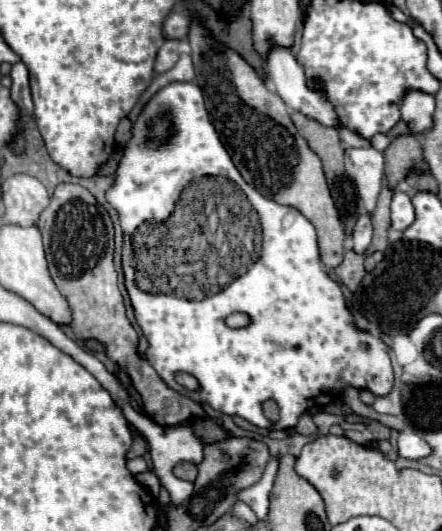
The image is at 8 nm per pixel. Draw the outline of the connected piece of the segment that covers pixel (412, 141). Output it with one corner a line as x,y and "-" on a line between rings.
401,135
393,139
385,155
385,179
391,189
395,189
411,171
411,167
423,161
423,151
419,137
415,135

